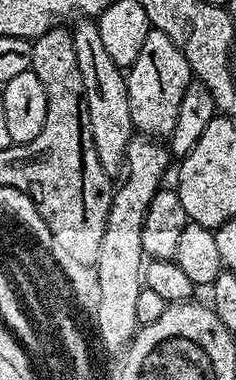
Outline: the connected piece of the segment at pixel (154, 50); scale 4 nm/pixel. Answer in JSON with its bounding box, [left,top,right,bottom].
[125,28,192,140]

